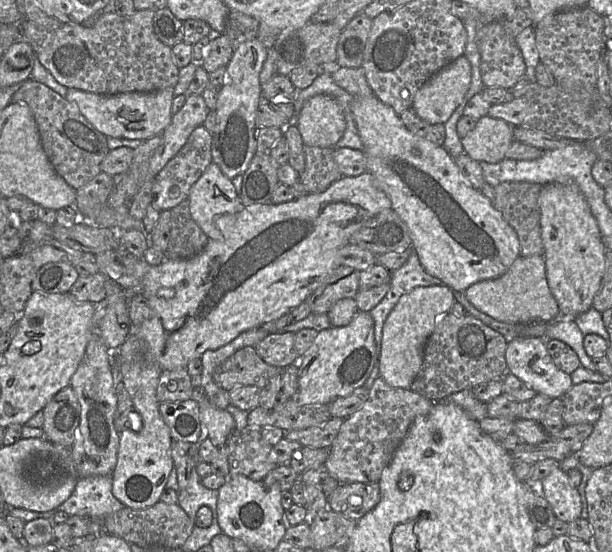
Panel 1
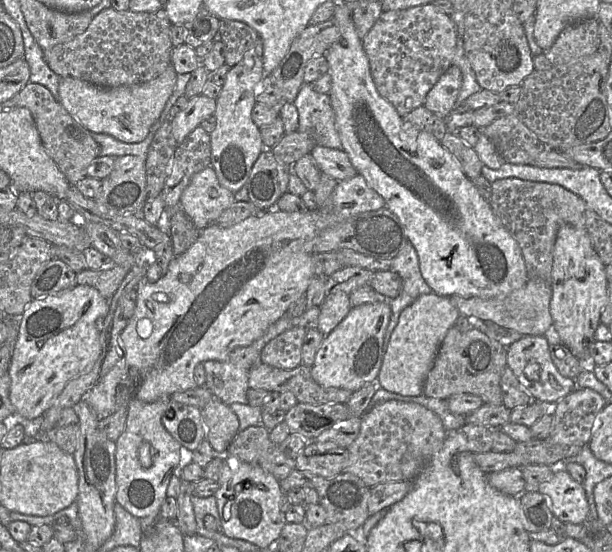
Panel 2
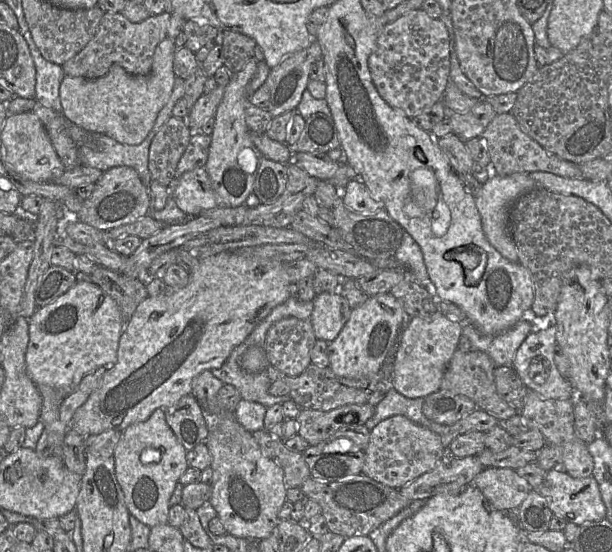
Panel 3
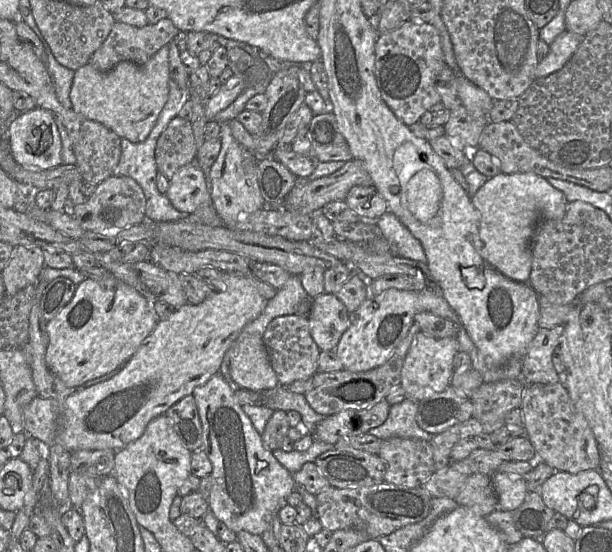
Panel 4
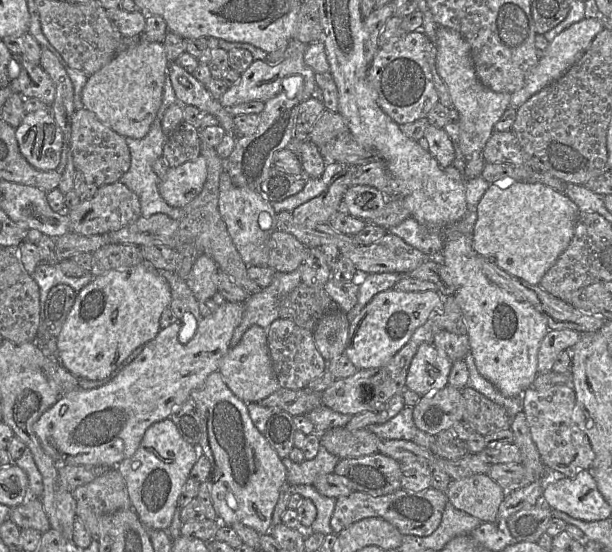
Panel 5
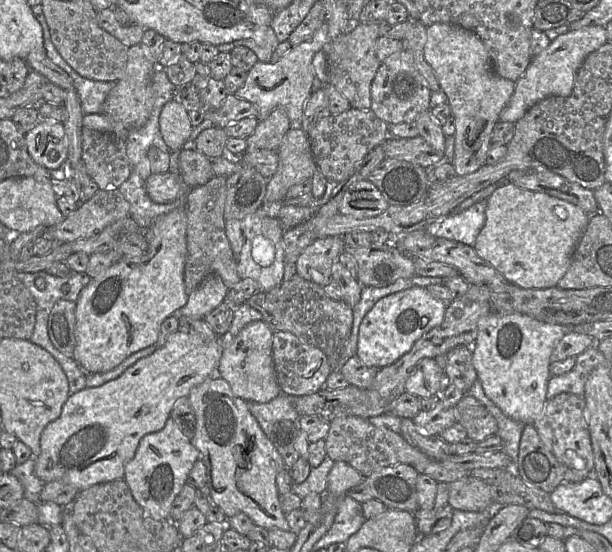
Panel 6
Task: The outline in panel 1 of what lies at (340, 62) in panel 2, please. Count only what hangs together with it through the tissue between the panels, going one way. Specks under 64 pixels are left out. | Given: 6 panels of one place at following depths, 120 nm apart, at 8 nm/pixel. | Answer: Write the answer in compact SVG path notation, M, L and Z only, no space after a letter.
M376 95L368 97L354 97L351 104L351 111L356 122L359 136L363 143L363 153L367 160L367 171L369 171L375 181L376 186L384 191L391 200L391 208L399 215L399 217L406 224L409 236L412 240L412 247L417 253L420 263L425 271L440 279L447 287L454 291L465 291L474 283L496 279L503 275L512 263L520 256L520 244L515 230L509 223L502 217L502 214L494 207L493 203L485 197L478 189L472 187L460 173L458 166L455 164L454 159L447 153L447 151L439 145L422 138L418 135L411 133L404 123L401 121L400 116L394 109L381 102Z

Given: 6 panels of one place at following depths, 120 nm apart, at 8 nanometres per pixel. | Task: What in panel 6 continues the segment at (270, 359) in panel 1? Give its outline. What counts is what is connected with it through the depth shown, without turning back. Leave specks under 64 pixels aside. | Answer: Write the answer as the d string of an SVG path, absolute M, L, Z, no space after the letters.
M275 331L272 337L272 358L277 382L282 393L308 395L324 387L332 369L327 356L319 349L287 331Z

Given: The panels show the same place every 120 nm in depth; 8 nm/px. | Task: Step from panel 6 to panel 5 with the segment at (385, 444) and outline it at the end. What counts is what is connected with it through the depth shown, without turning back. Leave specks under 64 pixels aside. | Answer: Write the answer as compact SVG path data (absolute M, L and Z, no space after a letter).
M345 426L331 428L321 436L321 445L339 459L376 454L380 441L367 428L350 431Z

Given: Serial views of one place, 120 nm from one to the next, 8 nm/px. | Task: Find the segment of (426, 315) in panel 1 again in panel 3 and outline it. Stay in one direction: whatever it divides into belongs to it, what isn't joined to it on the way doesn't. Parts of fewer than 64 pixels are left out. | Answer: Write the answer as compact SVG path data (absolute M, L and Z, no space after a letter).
M439 310L429 317L411 317L403 331L393 367L392 387L411 399L425 398L440 390L444 372L458 348L463 327Z

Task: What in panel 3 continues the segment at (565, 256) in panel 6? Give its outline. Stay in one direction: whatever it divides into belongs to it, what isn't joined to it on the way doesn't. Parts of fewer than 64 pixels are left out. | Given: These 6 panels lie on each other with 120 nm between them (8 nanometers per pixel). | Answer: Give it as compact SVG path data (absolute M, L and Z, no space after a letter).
M512 173L490 177L475 196L476 207L479 211L482 229L488 242L508 261L518 263L518 253L509 231L509 209L521 196L539 188L529 173Z

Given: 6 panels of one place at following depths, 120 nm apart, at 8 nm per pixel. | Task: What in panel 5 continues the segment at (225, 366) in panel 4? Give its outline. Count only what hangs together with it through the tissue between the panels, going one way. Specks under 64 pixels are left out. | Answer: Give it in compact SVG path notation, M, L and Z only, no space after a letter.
M298 270L289 273L275 271L271 284L252 294L244 303L242 319L234 330L229 349L239 343L252 325L258 325L267 332L273 321L279 319L279 305L282 299L300 283L302 281Z

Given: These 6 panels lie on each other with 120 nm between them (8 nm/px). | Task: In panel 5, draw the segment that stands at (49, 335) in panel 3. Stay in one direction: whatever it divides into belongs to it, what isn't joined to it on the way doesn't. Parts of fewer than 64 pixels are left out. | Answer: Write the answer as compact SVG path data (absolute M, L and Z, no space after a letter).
M149 261L94 277L77 293L56 338L61 364L78 379L108 378L136 348L157 336L162 312L170 302L168 282Z

